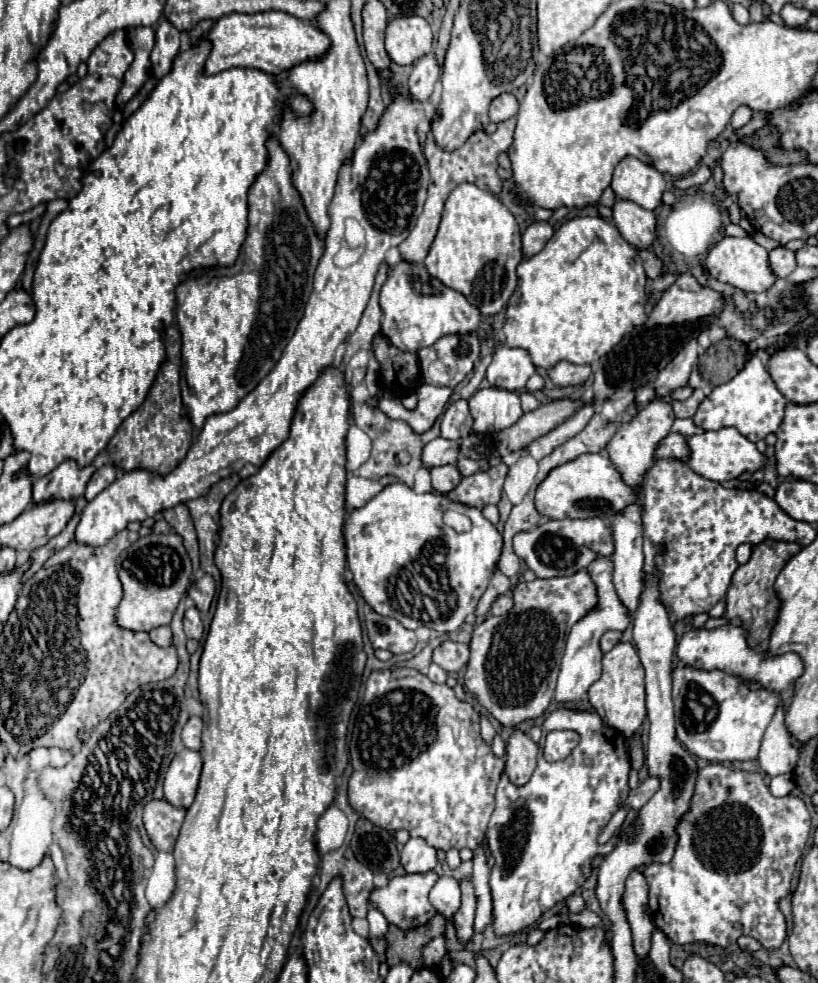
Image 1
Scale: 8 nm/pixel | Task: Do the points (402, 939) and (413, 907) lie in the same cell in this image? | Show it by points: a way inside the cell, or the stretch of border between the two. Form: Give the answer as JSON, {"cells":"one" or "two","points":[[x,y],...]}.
{"cells":"two","points":[[389,925],[397,926],[398,928],[400,928],[400,930],[411,930],[414,928],[419,928],[420,926],[427,925],[427,923],[437,913]]}

